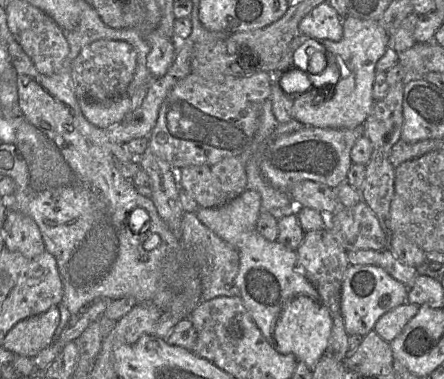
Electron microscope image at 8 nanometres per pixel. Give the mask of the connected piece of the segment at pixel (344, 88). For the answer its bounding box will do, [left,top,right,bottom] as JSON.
[291,16,389,129]

